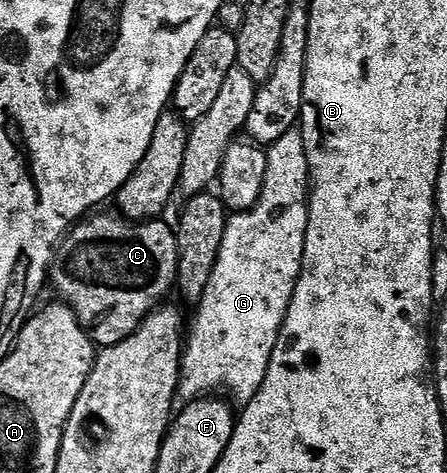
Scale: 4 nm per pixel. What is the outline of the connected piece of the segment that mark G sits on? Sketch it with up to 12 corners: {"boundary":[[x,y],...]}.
{"boundary":[[297,129],[228,216],[179,395],[250,403],[305,256]]}

